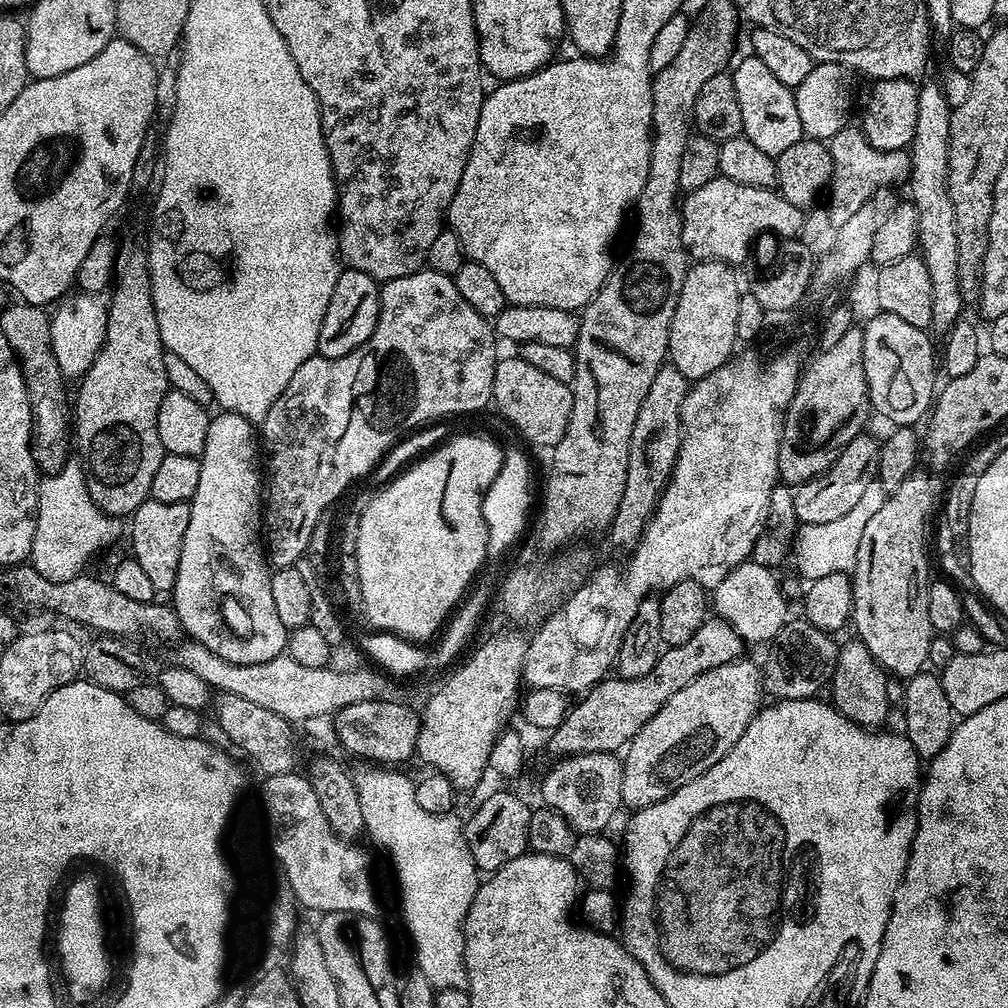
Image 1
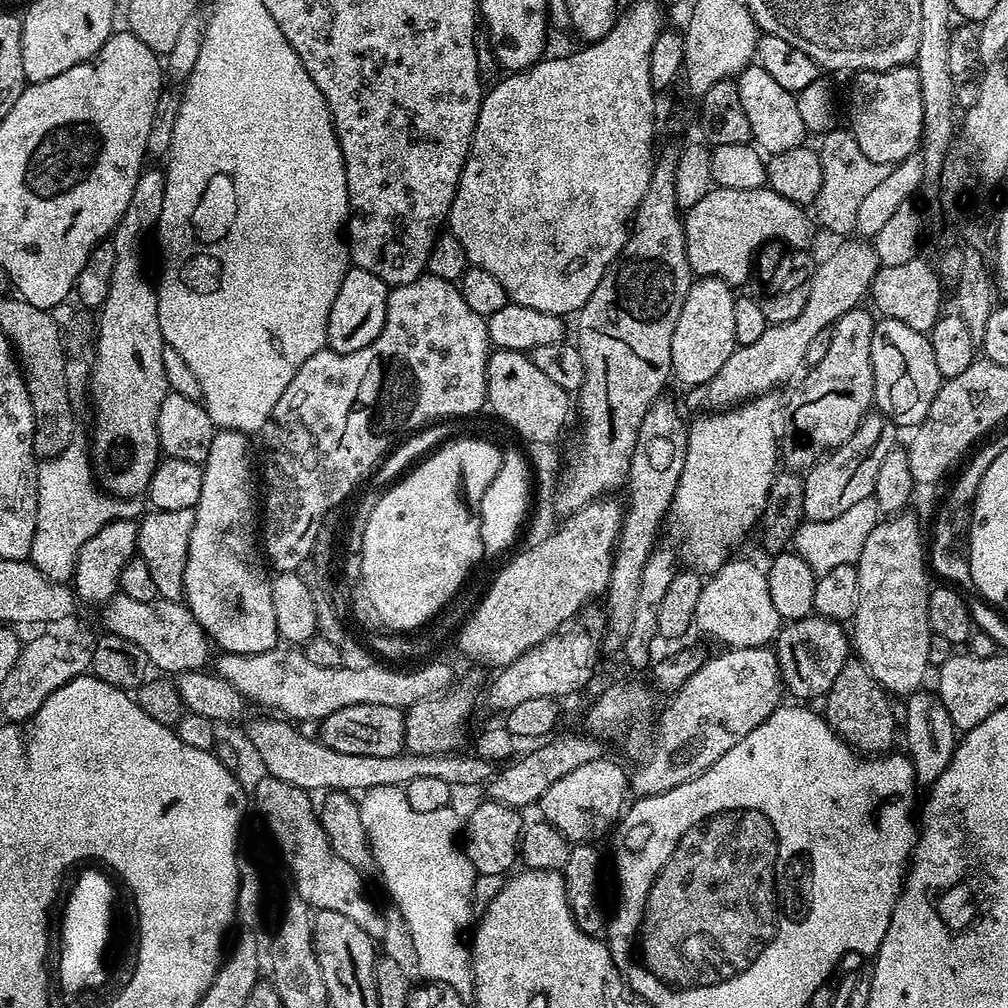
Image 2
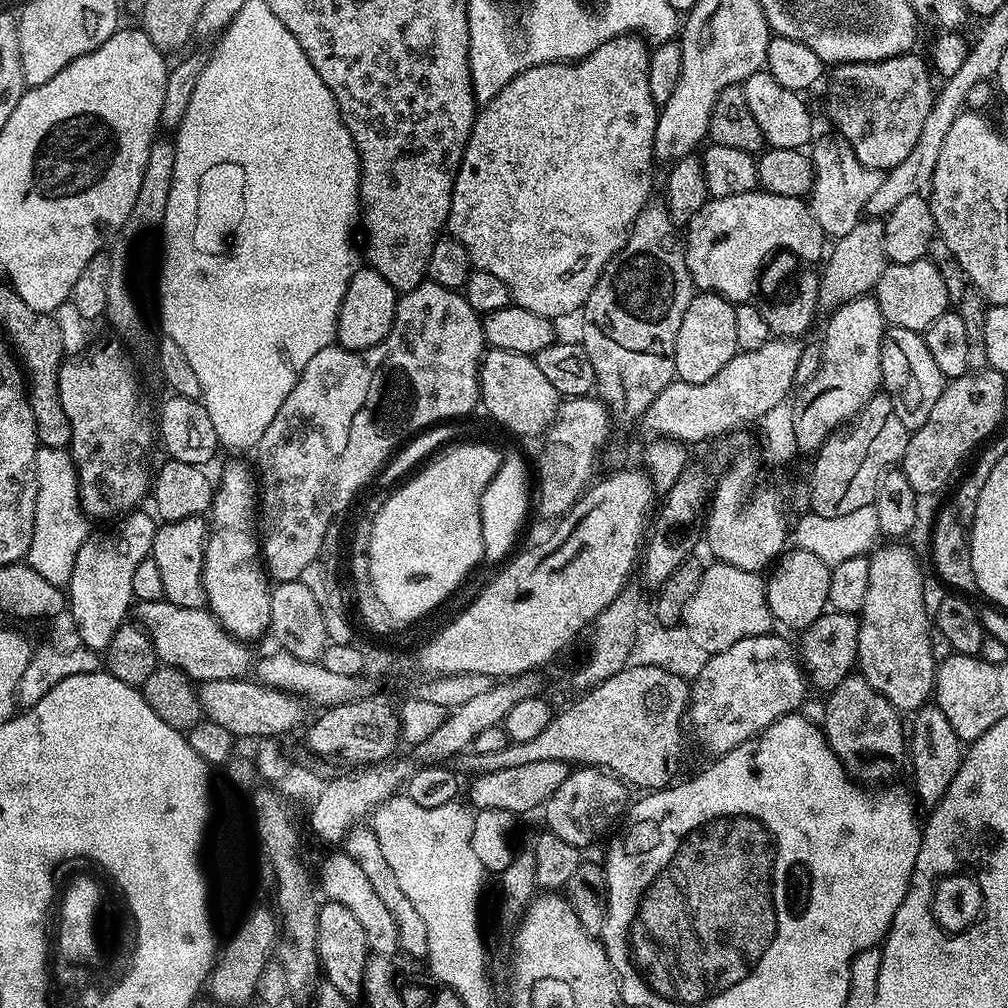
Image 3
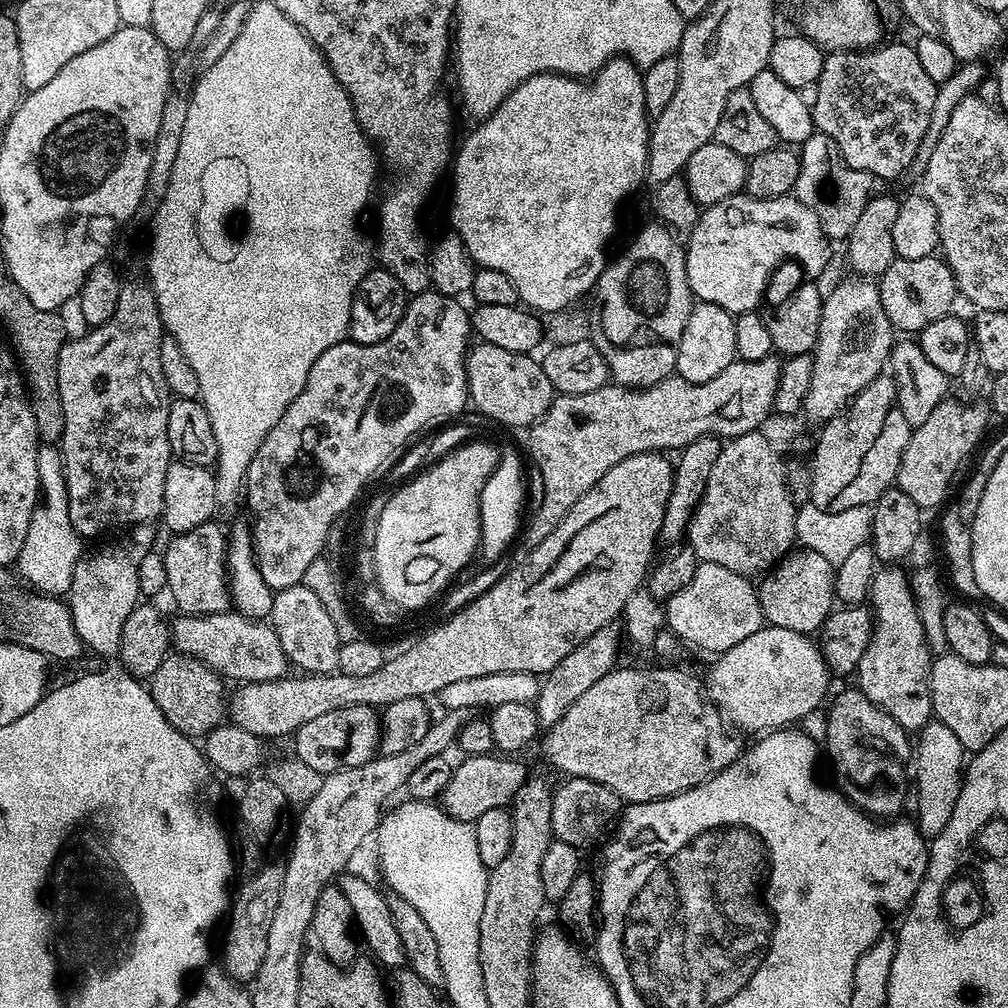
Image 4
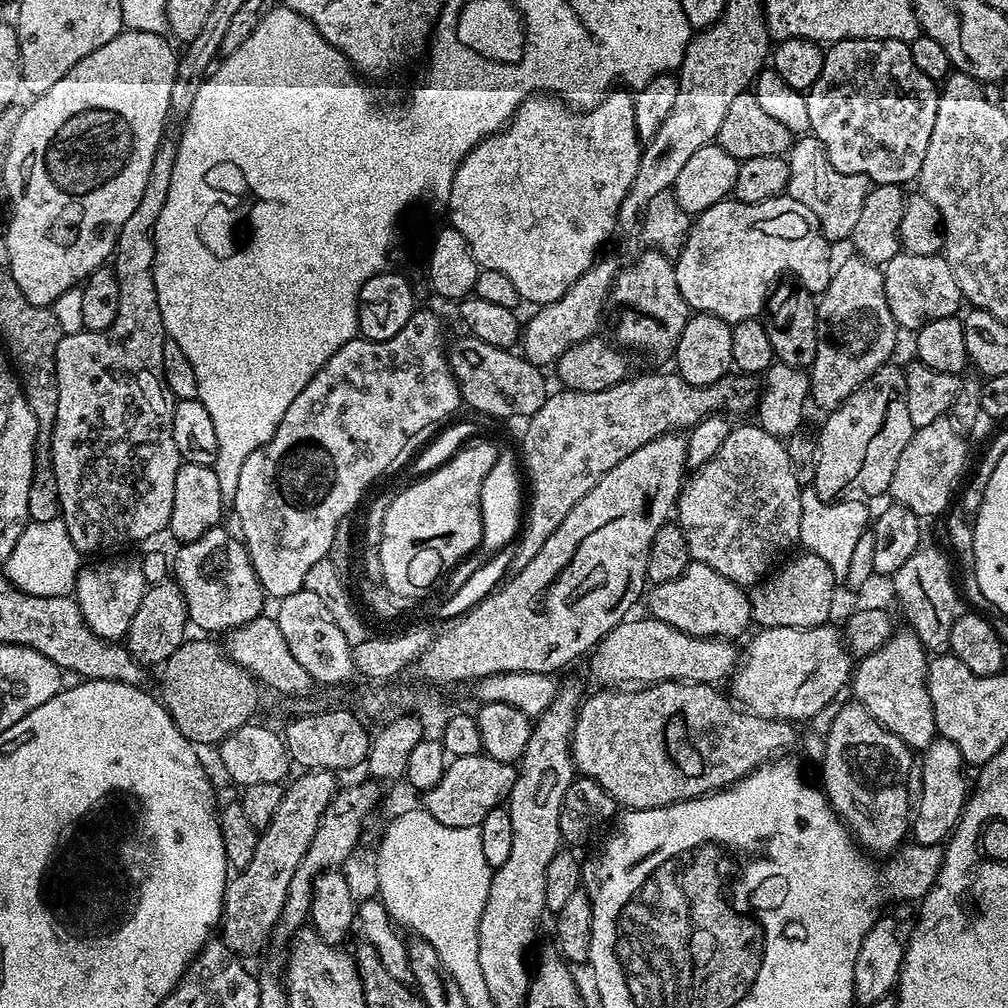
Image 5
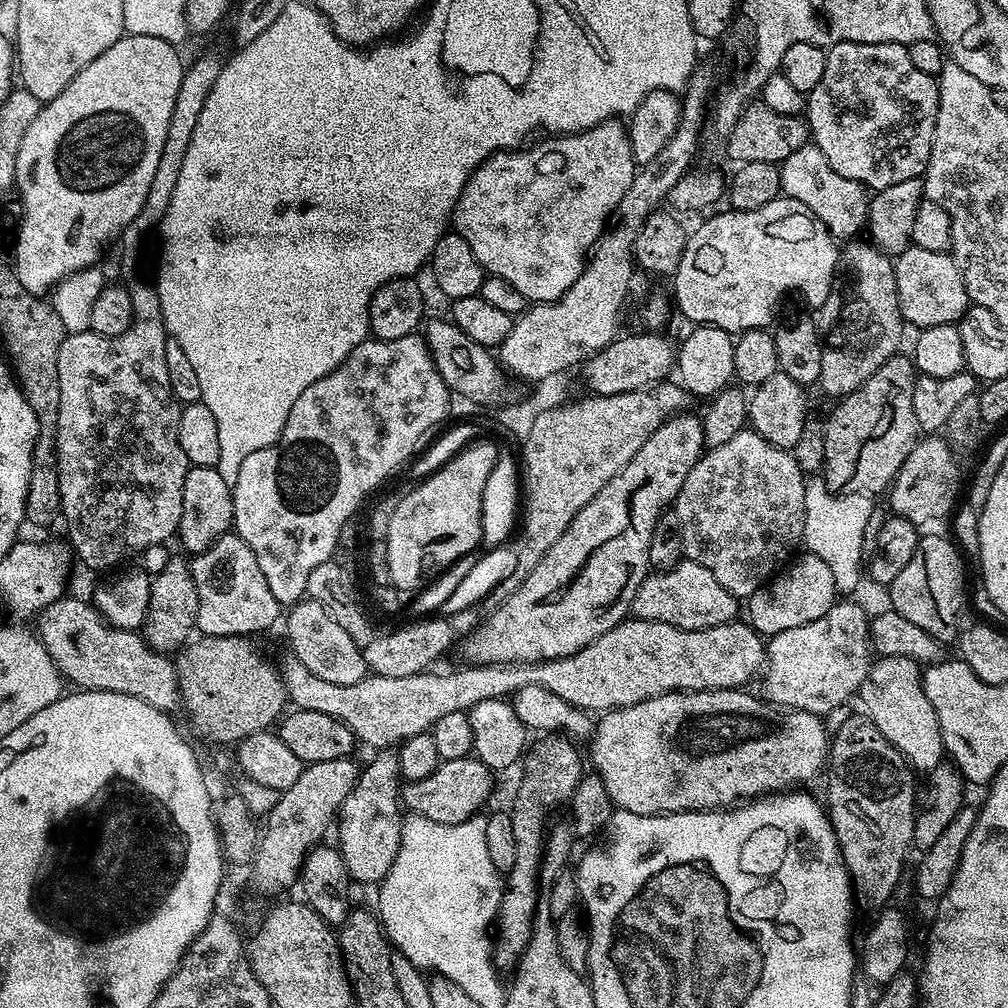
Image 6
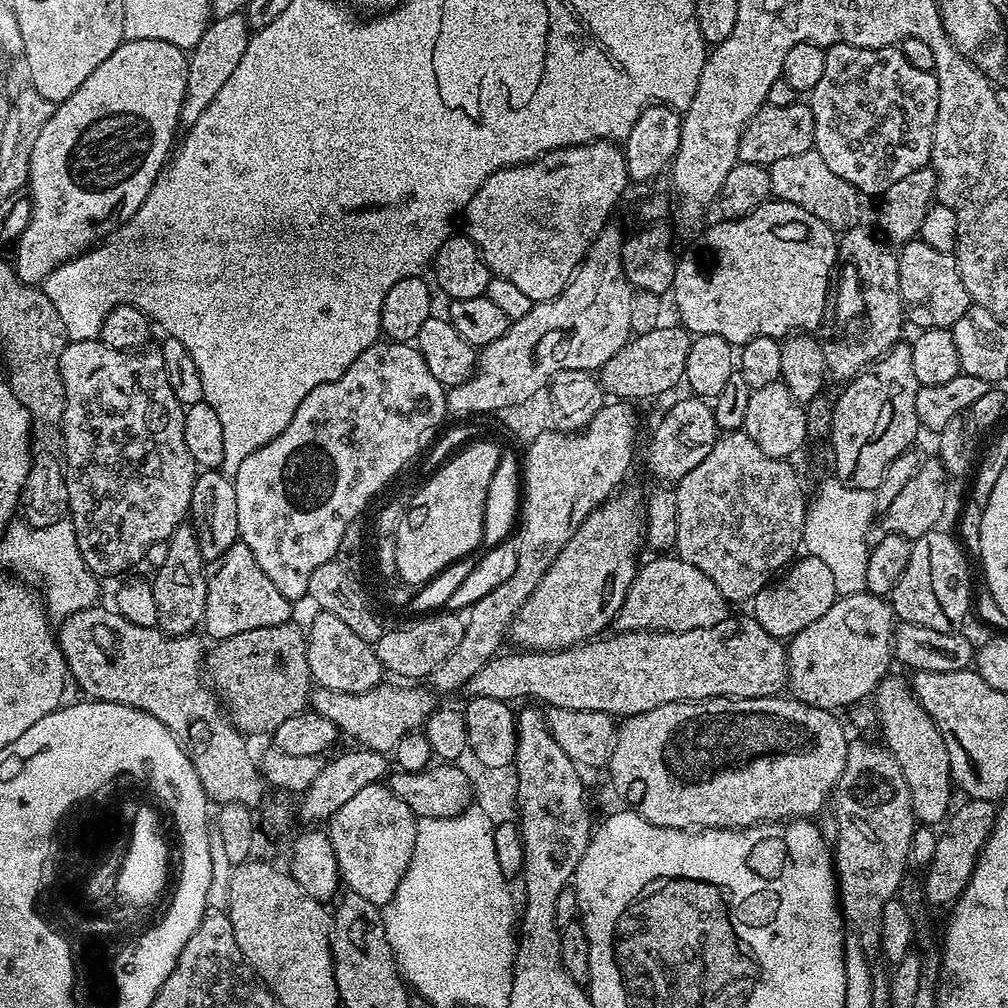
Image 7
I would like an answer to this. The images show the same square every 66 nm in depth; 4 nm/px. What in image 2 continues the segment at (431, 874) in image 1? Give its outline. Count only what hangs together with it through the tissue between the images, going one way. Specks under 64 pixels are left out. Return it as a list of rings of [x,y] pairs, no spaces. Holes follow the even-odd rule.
[[[400,786],[369,788],[361,796],[364,797],[359,797],[358,803],[362,826],[366,826],[372,859],[384,875],[389,894],[400,906],[421,974],[436,984],[448,984],[444,986],[462,997],[471,997],[472,961],[463,928],[472,916],[472,887],[478,877],[458,843],[462,816],[452,806],[422,814],[422,810],[414,810],[406,802]]]

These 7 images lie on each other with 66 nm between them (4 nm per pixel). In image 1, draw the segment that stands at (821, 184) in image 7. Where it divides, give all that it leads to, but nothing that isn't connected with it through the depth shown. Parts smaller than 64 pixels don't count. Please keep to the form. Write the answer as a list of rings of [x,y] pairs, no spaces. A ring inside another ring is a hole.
[[[847,126],[838,130],[832,139],[827,141],[828,153],[832,159],[832,181],[826,189],[828,196],[828,220],[833,229],[842,226],[863,204],[868,203],[877,188],[896,186],[896,183],[907,177],[912,168],[912,157],[904,150],[883,152],[868,144],[859,127]]]

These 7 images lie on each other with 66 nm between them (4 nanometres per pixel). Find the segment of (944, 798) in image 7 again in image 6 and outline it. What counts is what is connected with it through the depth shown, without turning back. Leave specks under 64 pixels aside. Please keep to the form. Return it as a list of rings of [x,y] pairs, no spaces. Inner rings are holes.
[[[880,656],[869,668],[858,693],[864,703],[863,711],[878,726],[882,738],[904,756],[913,773],[931,774],[946,760],[942,730],[938,726],[938,714],[926,698],[924,674],[921,665],[905,656]]]

